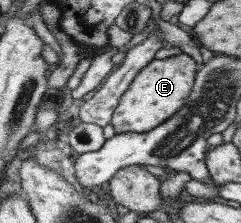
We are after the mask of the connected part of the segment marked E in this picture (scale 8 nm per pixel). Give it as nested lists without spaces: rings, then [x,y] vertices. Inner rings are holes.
[[[180,53],[163,59],[153,59],[135,74],[130,85],[119,97],[111,125],[116,133],[142,133],[151,131],[163,121],[169,120],[188,97],[194,81],[195,61]]]

